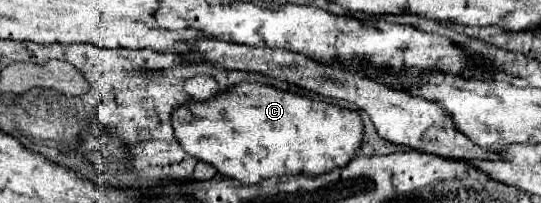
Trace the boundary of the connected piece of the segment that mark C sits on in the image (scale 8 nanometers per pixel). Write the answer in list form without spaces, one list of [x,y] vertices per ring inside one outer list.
[[[242,82],[226,90],[218,98],[206,102],[192,100],[190,104],[180,106],[172,112],[172,126],[180,146],[190,156],[212,164],[226,178],[234,178],[246,184],[258,184],[260,180],[272,176],[318,176],[328,174],[334,168],[344,168],[350,164],[350,160],[362,146],[364,134],[362,118],[358,116],[358,112],[346,106],[310,100],[306,96],[278,90],[274,86],[258,82]]]

